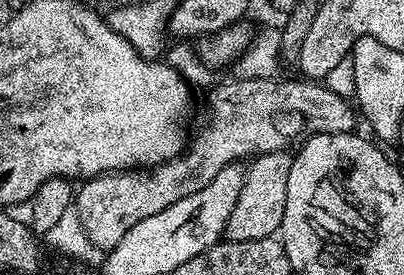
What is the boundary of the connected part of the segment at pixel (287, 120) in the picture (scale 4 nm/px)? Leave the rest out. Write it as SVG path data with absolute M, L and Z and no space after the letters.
M304 78L231 79L217 88L207 89L204 125L193 136L191 133L179 156L147 170L106 172L102 176L93 176L75 189L74 207L82 222L82 230L86 230L94 246L105 250L118 246L118 241L137 222L143 222L150 218L150 214L158 214L158 210L166 210L166 206L174 206L174 202L202 190L202 186L207 186L218 170L244 158L240 156L252 158L262 152L283 152L291 140L299 141L318 134L357 131L357 109L351 103L348 105L334 89L327 88L327 83L309 82Z

